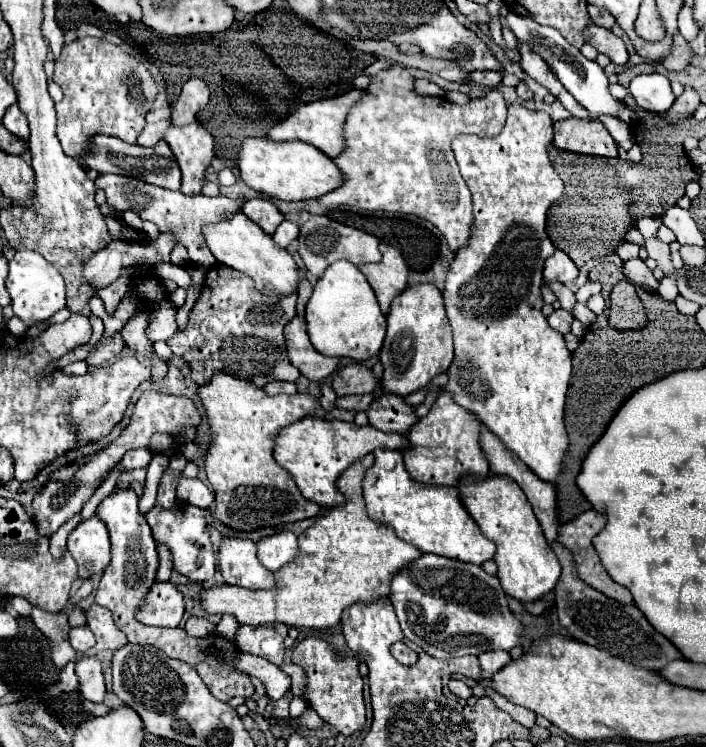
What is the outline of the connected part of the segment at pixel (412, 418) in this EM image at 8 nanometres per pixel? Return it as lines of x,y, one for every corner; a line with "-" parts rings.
382,394
378,400
370,404
366,412
374,428
384,432
394,432
394,434
406,434
418,420
414,408
404,400
400,400
398,396

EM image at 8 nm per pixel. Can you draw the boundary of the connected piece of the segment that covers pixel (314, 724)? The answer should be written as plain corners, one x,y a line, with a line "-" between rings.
307,707
305,712
297,719
289,718
289,721
285,723
289,726
302,726
306,727
308,730
315,730
323,725
323,720
316,715
316,712

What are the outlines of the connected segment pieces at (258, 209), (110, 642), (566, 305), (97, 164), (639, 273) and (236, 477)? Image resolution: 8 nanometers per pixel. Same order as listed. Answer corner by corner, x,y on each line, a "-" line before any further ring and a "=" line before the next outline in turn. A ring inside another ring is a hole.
254,198
254,200
246,202
242,206
242,212
254,224
258,224
268,236
272,236
276,232
276,228
280,226
280,222
284,220
284,216
276,210
276,206
270,200
260,200
260,198
=
94,604
86,610
86,616
88,616
88,628
96,636
96,646
92,650
88,650
86,654
96,654
100,650
118,650
128,644
126,634
122,630
118,630
108,608
=
548,284
550,288
552,288
552,292
556,294
556,298
558,298
558,302
560,302
560,306
562,306
562,310
566,310
566,312
570,312
572,314
572,308
574,308
574,304
578,302
576,300
576,296
574,296
574,292
568,288
568,286
564,286
564,284
=
96,136
96,140
92,140
90,148
88,148
88,156
84,156
88,168
98,170
100,174
122,174
122,176
132,176
138,180
144,180
148,184
156,184
156,186
164,186
168,190
178,190
180,188
180,180
182,180
182,172
180,166
170,150
170,146
166,144
166,140
160,140
156,146
152,148
144,148
138,144
128,144
122,142
114,136
=
640,258
624,262
624,274
632,280
632,284
644,288
646,292
656,292
658,290
660,282
654,278
652,270
=
216,372
210,384
200,386
198,396
206,408
214,438
206,454
206,474
216,492
214,516
218,522
236,532
254,532
312,518
320,512
318,504
300,494
290,472
274,460
276,436
282,428
314,414
320,406
314,396
268,396
262,388
224,372

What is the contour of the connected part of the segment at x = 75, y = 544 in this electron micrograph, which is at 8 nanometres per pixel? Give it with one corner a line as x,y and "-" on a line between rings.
98,516
80,522
68,536
68,550
78,564
80,578
102,574
110,560
108,528

